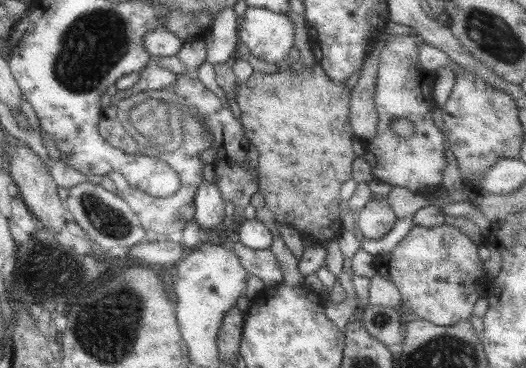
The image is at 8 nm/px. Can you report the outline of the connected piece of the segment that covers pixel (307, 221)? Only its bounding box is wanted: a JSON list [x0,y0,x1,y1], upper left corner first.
[234,61,356,242]

